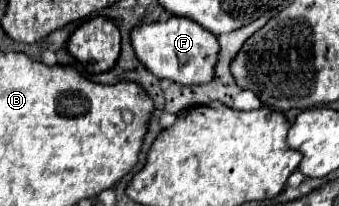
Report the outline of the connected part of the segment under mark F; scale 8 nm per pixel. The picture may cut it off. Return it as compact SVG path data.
M170 16L164 22L138 24L132 28L130 36L136 58L150 70L156 78L168 78L172 82L190 86L206 84L214 78L214 62L218 58L218 40L208 30L202 30L194 20L184 16Z

